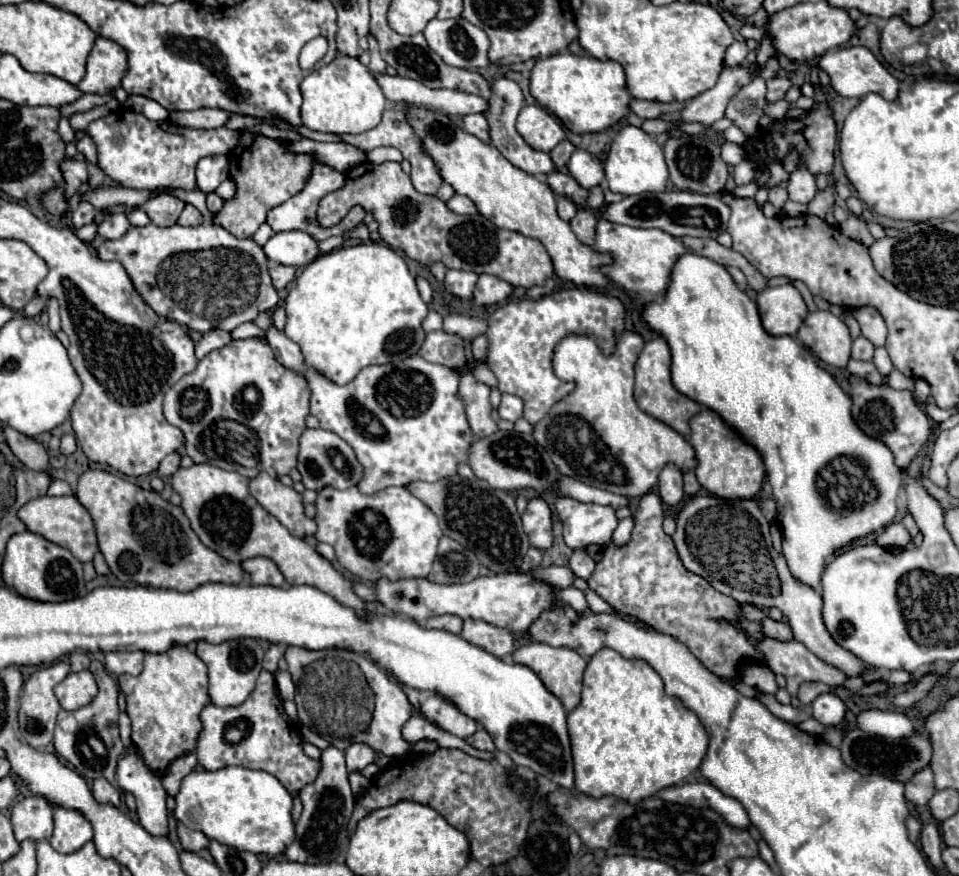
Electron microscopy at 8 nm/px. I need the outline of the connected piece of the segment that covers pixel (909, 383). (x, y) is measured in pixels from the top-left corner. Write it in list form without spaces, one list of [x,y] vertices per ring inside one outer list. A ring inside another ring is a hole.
[[[894,369],[886,378],[886,383],[896,390],[909,390],[914,392],[914,380],[904,376]]]

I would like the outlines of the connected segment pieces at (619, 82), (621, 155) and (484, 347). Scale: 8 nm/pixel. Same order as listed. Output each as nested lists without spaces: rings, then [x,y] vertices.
[[[570,52],[538,58],[530,76],[530,92],[538,104],[562,120],[574,134],[604,132],[630,112],[630,92],[626,88],[624,68],[614,60],[596,60]]]
[[[624,126],[616,134],[616,140],[612,142],[608,158],[604,162],[604,170],[606,170],[608,188],[622,196],[632,196],[642,192],[662,192],[668,182],[668,166],[664,162],[662,148],[644,130],[636,126]]]
[[[478,336],[472,340],[472,354],[476,362],[484,362],[486,360],[486,352],[488,352],[488,338],[486,336]]]

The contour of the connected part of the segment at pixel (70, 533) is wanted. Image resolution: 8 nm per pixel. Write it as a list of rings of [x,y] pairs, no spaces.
[[[42,496],[30,500],[28,504],[24,504],[24,508],[20,508],[20,520],[26,524],[30,532],[40,534],[62,548],[68,548],[80,562],[92,562],[94,554],[98,552],[98,540],[96,540],[96,528],[92,516],[76,500],[76,496],[60,496],[60,498]]]

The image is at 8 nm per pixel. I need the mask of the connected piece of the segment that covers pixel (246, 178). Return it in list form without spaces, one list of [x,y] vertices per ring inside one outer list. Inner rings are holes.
[[[242,132],[240,144],[228,156],[232,164],[230,178],[236,182],[238,190],[236,190],[236,196],[228,200],[224,208],[216,214],[214,224],[220,224],[236,238],[250,238],[266,222],[268,210],[298,194],[306,186],[312,174],[310,156],[296,156],[284,150],[284,146],[278,140],[250,134],[250,132]]]

